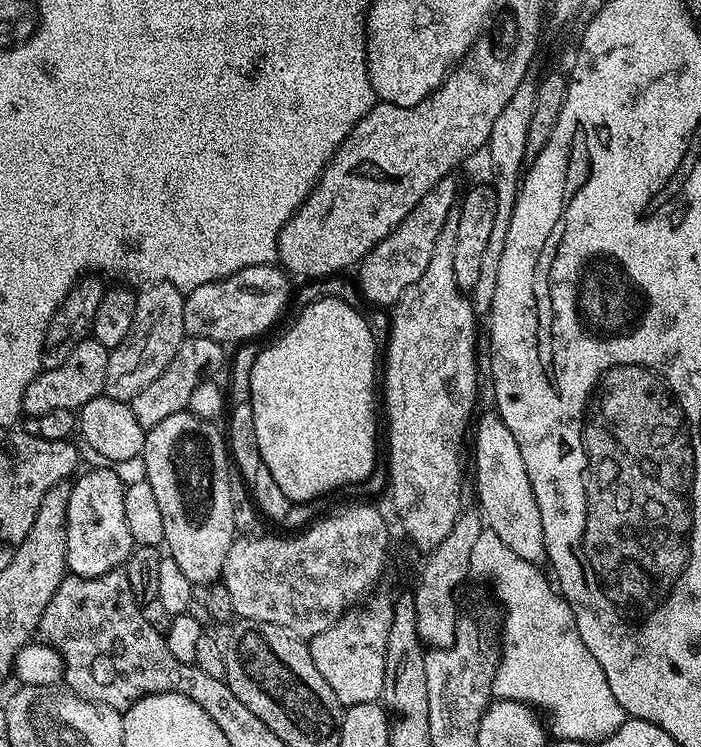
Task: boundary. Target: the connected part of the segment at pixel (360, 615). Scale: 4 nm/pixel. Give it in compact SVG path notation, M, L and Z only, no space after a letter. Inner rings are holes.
M375 596L367 601L369 604L365 612L363 607L357 606L345 612L338 622L334 622L334 626L307 641L310 658L314 658L318 674L326 678L330 690L334 690L334 698L338 698L344 708L375 704L384 695L386 644L392 629L392 604L384 596Z

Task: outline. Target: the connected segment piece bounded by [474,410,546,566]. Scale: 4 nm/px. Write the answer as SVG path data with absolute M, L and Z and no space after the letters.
M489 410L484 417L475 423L474 436L476 432L476 496L480 499L478 505L479 511L482 513L482 520L487 527L494 530L494 534L498 534L498 538L502 538L502 542L506 542L506 546L510 550L514 550L514 554L518 554L520 558L526 558L526 562L540 566L545 563L544 554L544 535L542 534L542 514L538 514L538 502L534 498L534 490L530 486L530 478L526 474L526 462L522 462L522 450L518 450L518 442L514 442L514 434L510 434L510 430L506 430L506 422L502 422L502 418L495 411Z

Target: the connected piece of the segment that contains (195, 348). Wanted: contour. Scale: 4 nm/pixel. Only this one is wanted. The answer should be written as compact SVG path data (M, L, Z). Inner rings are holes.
M185 335L184 340L178 346L178 354L174 354L174 358L170 358L170 364L166 370L150 382L131 403L138 424L147 430L170 417L171 414L185 411L196 387L209 374L216 374L212 372L218 371L223 366L224 352L226 352L225 345L214 342L210 338Z

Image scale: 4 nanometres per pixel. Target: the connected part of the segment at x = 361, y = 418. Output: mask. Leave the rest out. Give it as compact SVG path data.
M326 297L313 301L299 309L300 317L273 342L269 348L261 347L253 362L253 368L246 374L248 380L248 392L246 392L247 399L252 402L252 409L254 410L254 434L258 434L258 450L262 450L262 458L266 462L266 467L270 469L270 475L273 476L274 482L278 482L278 487L284 491L286 498L290 498L296 504L307 504L309 502L319 501L319 496L324 496L327 492L336 492L339 488L348 488L351 484L360 484L372 471L376 468L376 408L378 412L378 364L376 368L376 340L372 337L372 328L368 325L368 320L355 308L352 304L347 304L349 301L344 298L336 299L334 297Z

